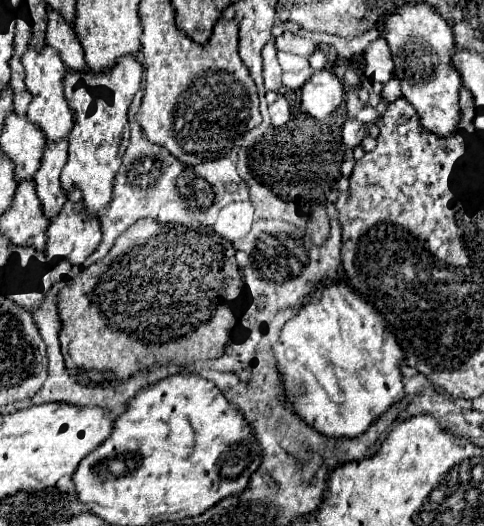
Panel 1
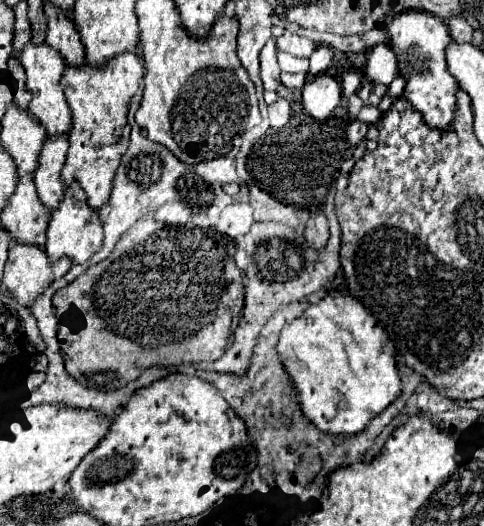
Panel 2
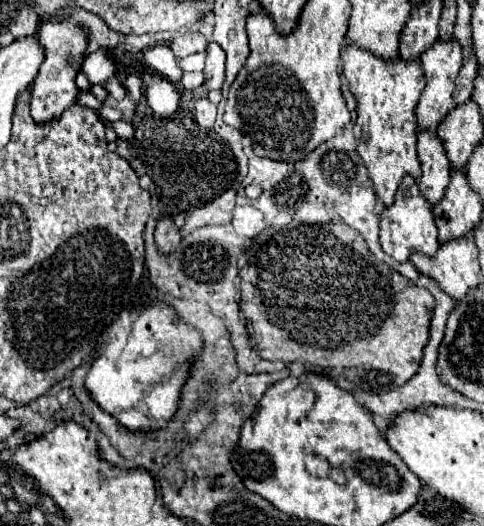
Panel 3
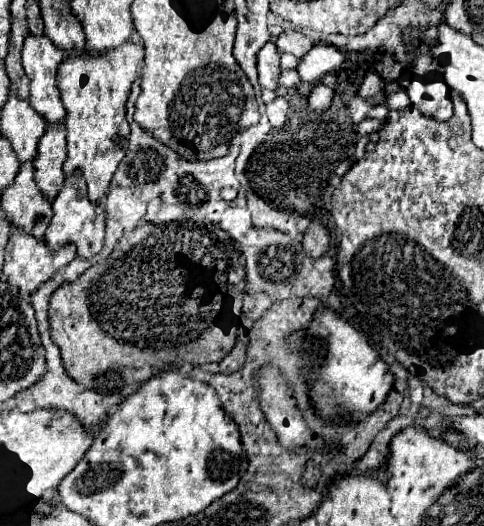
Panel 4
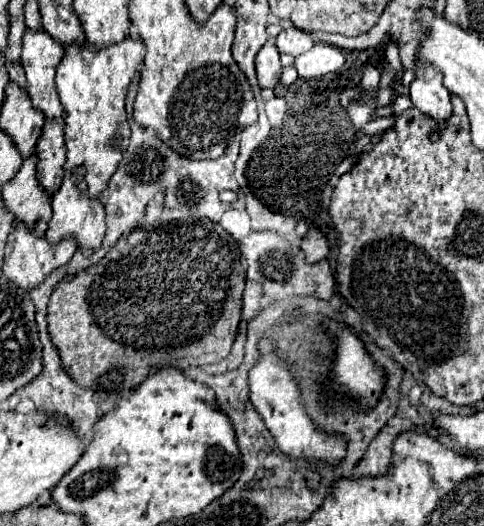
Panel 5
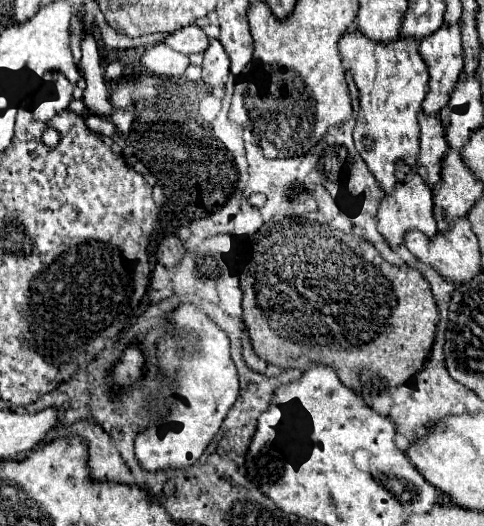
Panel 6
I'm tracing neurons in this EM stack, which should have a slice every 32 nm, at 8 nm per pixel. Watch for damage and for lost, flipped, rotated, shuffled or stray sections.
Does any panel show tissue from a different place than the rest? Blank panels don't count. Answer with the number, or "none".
none

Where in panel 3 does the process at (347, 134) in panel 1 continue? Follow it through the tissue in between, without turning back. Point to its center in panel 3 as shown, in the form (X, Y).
(123, 130)

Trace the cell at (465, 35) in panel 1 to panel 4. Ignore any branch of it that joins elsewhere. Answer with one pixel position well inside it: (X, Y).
(456, 14)

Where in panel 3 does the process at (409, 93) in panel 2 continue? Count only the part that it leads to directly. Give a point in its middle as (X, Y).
(53, 92)

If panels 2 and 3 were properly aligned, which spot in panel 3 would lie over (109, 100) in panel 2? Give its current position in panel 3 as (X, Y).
(374, 100)

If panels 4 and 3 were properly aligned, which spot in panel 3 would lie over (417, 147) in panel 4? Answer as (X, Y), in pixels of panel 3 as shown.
(66, 147)

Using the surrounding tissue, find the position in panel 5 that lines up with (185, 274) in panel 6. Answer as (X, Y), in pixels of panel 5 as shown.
(298, 274)

